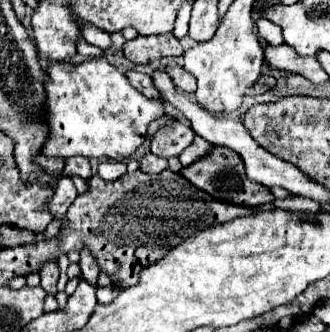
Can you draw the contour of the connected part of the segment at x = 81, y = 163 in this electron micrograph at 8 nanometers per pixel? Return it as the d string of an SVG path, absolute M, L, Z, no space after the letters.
M71 157L71 159L65 159L65 167L63 171L67 175L79 175L83 179L89 179L91 177L91 167L89 167L89 161L85 157Z

